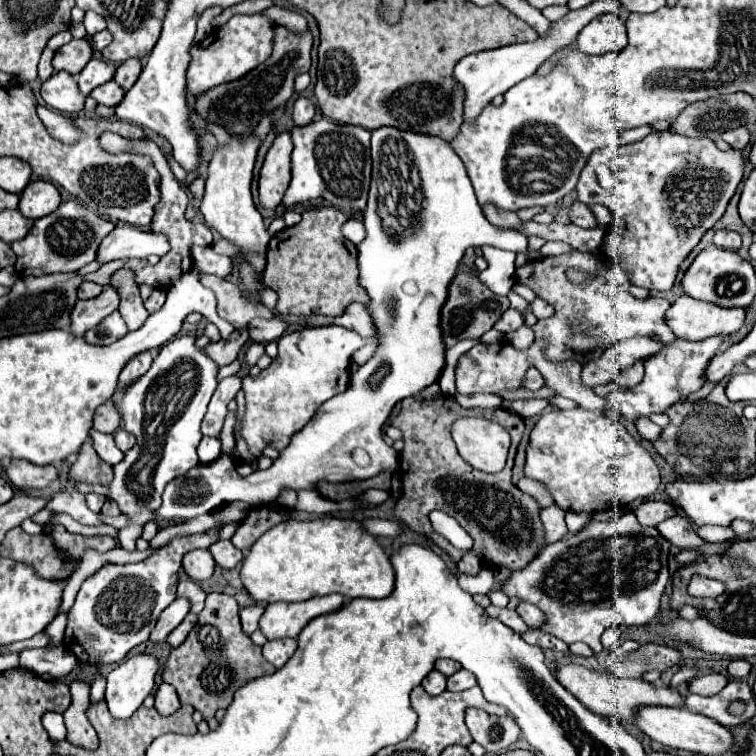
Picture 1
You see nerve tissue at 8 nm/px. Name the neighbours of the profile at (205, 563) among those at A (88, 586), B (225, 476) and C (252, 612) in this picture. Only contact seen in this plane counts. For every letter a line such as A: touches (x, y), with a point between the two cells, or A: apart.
A: touches (191, 550)
B: apart
C: apart

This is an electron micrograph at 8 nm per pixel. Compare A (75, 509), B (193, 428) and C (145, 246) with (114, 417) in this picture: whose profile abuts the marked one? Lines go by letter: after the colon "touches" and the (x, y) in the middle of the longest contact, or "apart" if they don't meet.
A: apart
B: touches (118, 411)
C: apart

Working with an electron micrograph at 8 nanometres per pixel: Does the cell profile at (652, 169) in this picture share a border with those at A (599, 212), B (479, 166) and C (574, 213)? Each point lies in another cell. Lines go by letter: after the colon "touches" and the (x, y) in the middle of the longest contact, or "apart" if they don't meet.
A: touches (607, 208)
B: touches (582, 168)
C: touches (582, 202)

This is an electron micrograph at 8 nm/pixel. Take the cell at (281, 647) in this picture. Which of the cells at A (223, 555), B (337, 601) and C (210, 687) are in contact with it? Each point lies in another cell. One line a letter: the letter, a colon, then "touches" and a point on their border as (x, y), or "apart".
A: apart
B: touches (283, 637)
C: touches (267, 659)

